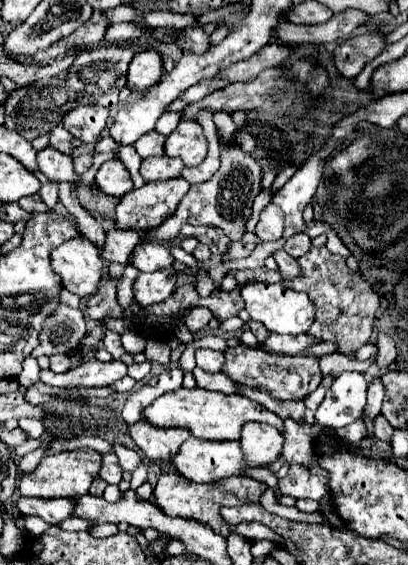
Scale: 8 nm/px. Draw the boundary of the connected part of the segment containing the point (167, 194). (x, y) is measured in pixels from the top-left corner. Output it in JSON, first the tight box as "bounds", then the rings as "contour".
{"bounds":[114,177,190,231],"contour":[[[184,177],[144,183],[140,189],[134,189],[134,191],[120,197],[120,201],[116,205],[114,225],[118,229],[134,229],[134,231],[148,231],[152,227],[158,227],[170,213],[174,213],[176,205],[188,193],[188,189],[190,189],[190,183]]]}

